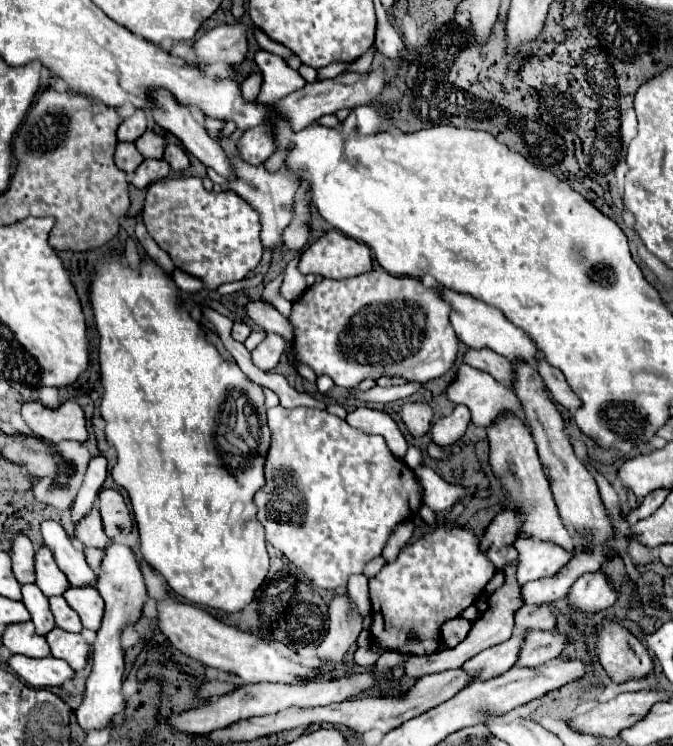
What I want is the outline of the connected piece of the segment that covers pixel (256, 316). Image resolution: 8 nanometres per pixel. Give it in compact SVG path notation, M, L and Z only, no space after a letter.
M250 302L250 304L246 306L246 312L248 312L248 318L250 318L258 328L262 328L262 330L266 330L266 332L278 332L278 334L282 334L288 342L294 340L294 330L292 330L290 322L288 322L278 310L272 310L272 306L266 308L262 302Z

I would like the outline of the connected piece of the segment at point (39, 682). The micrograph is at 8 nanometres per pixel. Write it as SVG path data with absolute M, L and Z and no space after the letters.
M14 654L14 656L10 656L8 666L26 684L36 686L36 688L42 688L42 686L46 686L46 688L60 688L68 680L74 678L74 670L64 660L58 660L54 656L28 658L28 656Z

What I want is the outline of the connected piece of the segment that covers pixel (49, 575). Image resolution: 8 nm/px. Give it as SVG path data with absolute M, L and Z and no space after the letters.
M44 546L36 554L36 586L50 598L50 596L62 596L70 582L66 576L62 576L62 570L54 564L54 556L50 556L50 550Z

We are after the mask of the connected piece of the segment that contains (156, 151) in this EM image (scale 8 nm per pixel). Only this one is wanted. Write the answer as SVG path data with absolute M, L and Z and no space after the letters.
M146 130L134 144L136 144L138 152L140 152L144 158L162 158L162 156L164 156L166 140L164 140L164 136L156 134L154 130Z

